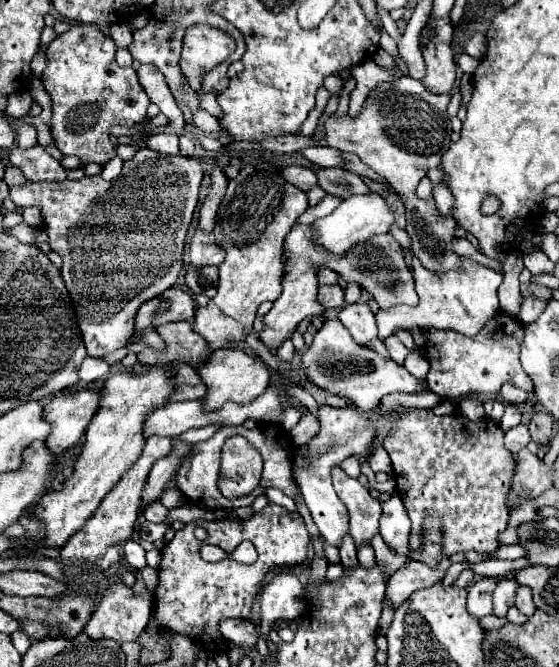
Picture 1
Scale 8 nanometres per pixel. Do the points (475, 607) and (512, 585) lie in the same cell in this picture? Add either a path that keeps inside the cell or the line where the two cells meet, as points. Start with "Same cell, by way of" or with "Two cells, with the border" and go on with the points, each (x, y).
Two cells, with the border (493, 613), (493, 593), (495, 587), (501, 582), (502, 578)

